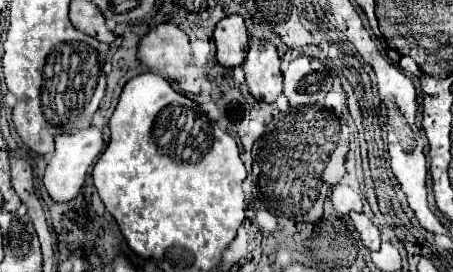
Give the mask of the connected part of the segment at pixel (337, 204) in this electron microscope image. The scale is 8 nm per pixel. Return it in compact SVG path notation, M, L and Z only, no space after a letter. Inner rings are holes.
M337 185L333 187L333 195L331 195L333 207L345 215L349 211L361 211L361 195L357 191L353 191L347 185Z

